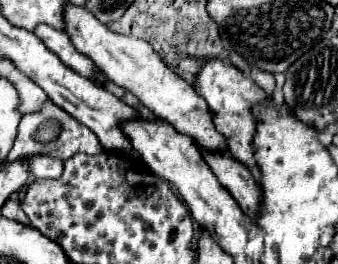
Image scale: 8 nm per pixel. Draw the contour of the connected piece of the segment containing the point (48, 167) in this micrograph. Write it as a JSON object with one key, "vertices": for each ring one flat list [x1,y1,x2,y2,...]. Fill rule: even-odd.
{"vertices":[[34,157,32,175,38,179,60,179,64,171,64,161,60,157]]}

